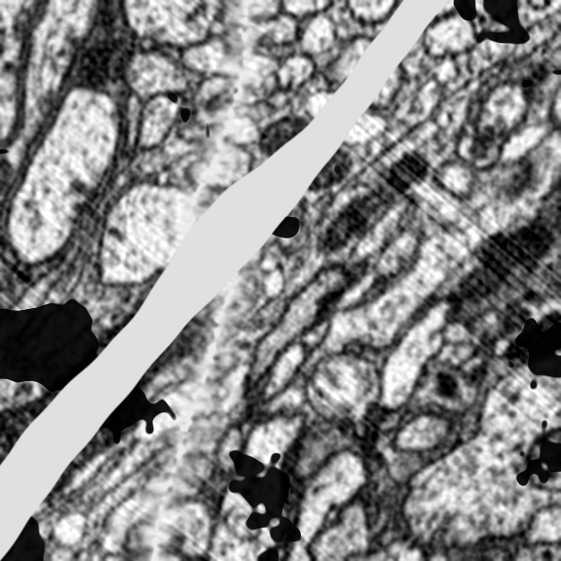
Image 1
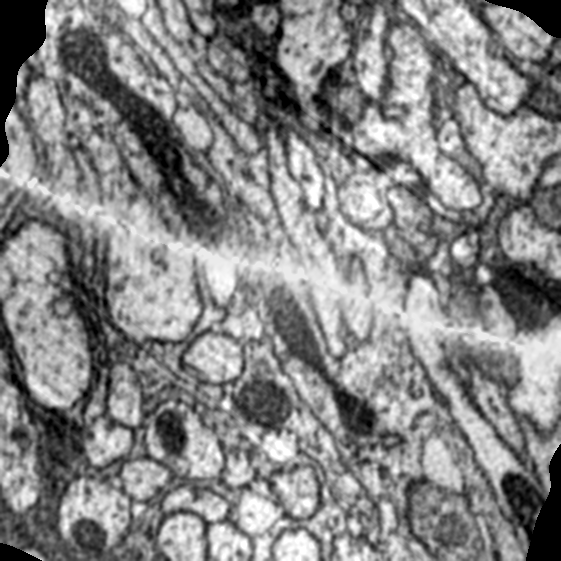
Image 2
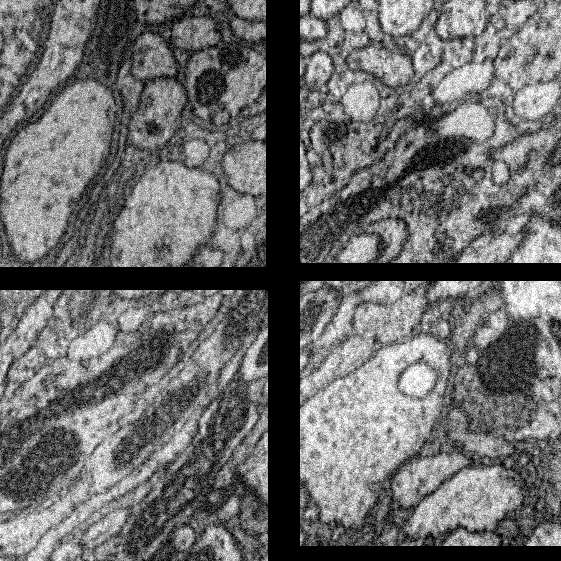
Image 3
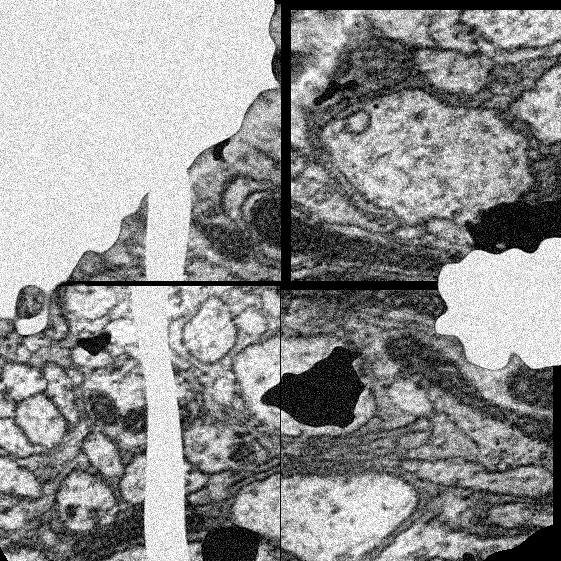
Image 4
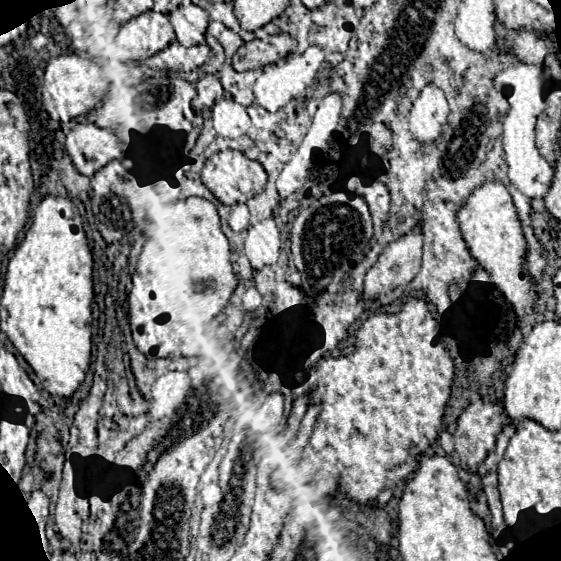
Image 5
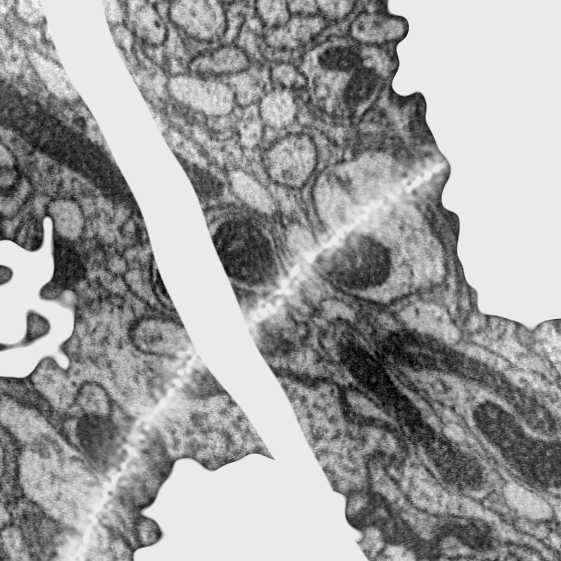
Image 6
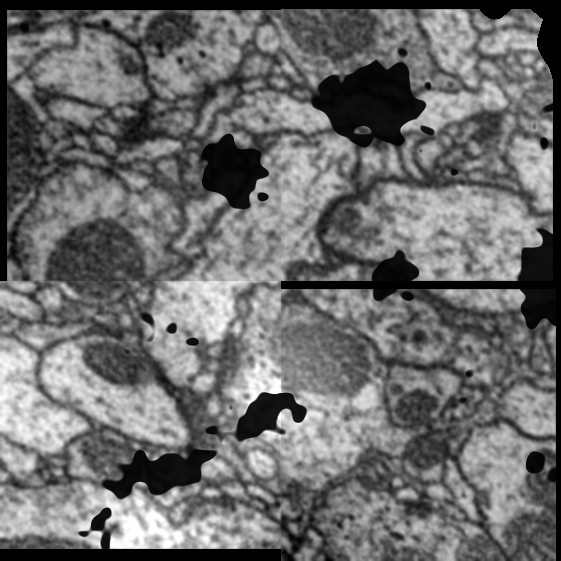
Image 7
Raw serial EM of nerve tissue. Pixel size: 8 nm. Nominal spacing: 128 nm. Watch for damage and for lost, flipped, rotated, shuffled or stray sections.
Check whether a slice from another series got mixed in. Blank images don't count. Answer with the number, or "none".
7

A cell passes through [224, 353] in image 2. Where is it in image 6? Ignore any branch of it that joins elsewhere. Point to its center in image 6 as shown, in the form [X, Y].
[289, 161]

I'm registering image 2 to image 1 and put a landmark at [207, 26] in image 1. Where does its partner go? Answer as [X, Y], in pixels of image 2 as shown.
[135, 506]

